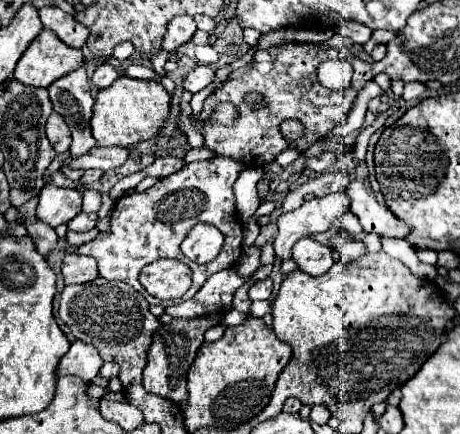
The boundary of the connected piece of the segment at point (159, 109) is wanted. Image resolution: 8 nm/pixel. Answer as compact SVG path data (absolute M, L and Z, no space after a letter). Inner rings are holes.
M118 77L110 87L100 89L96 95L94 115L90 121L92 135L100 147L112 147L112 145L128 147L138 141L156 137L164 127L168 113L170 113L170 95L160 83ZM104 141L118 141L118 143L104 143Z

